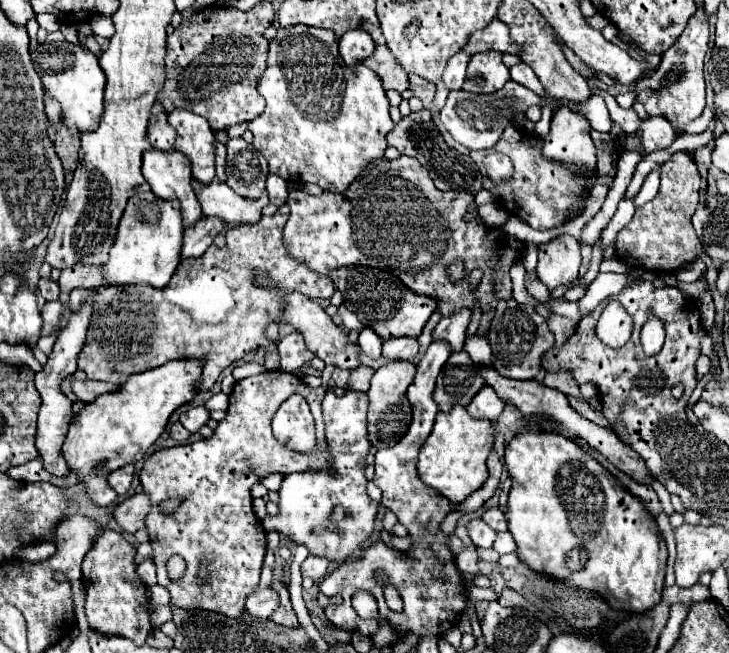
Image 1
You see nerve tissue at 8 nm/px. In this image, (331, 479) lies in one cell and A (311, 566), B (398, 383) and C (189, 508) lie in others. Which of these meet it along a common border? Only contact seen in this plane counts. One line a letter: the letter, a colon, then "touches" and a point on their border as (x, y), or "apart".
A: touches (320, 556)
B: touches (366, 422)
C: touches (325, 442)

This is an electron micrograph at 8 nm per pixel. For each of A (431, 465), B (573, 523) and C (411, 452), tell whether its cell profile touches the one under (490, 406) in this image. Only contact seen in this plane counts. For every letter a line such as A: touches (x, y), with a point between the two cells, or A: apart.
A: touches (477, 417)
B: apart
C: apart

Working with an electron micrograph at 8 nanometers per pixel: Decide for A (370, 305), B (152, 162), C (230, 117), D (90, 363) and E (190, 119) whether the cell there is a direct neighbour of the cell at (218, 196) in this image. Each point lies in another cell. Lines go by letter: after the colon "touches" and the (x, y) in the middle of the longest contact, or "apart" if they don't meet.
A: apart
B: touches (196, 196)
C: apart
D: touches (252, 222)
E: touches (202, 182)

